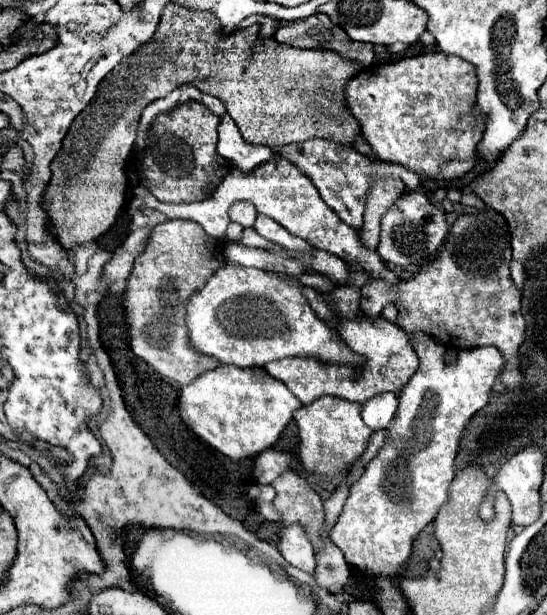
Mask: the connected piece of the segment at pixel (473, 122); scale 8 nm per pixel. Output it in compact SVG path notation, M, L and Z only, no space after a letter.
M428 52L394 64L364 68L348 82L346 88L348 108L358 118L362 136L368 140L378 158L432 180L458 180L476 166L476 146L486 130L486 120L474 114L478 76L470 62L458 56L446 56L442 52Z

